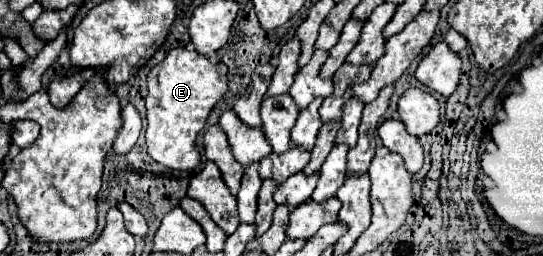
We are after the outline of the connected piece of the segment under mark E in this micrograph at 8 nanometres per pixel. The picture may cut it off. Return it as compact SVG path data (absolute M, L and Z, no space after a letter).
M174 48L168 56L156 64L148 74L148 96L146 96L146 144L148 154L176 170L194 170L200 162L196 150L196 136L204 128L210 110L228 90L228 68L212 64L206 56L188 48Z

